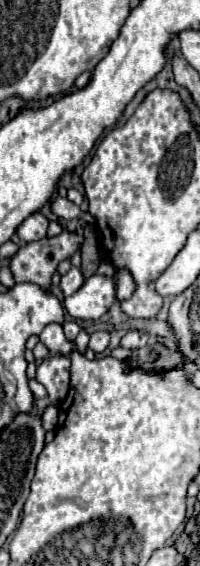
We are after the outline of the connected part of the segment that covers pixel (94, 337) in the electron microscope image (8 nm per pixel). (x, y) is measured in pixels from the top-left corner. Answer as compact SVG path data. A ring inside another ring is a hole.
M94 331L94 333L90 335L88 347L90 347L94 353L102 353L102 351L108 347L108 341L110 341L110 333L108 333L108 331Z

